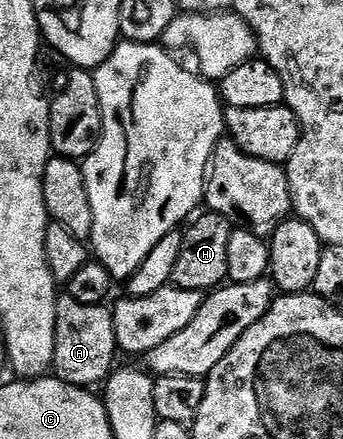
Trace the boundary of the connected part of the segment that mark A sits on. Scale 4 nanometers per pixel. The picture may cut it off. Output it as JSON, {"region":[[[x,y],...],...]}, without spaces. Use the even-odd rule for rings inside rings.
{"region":[[[66,293],[60,294],[55,300],[57,305],[57,321],[55,322],[55,362],[54,374],[61,381],[72,383],[78,387],[94,388],[94,383],[102,384],[116,366],[115,355],[119,351],[117,337],[113,333],[113,317],[111,307],[107,305],[81,305],[81,301],[73,301]]]}

